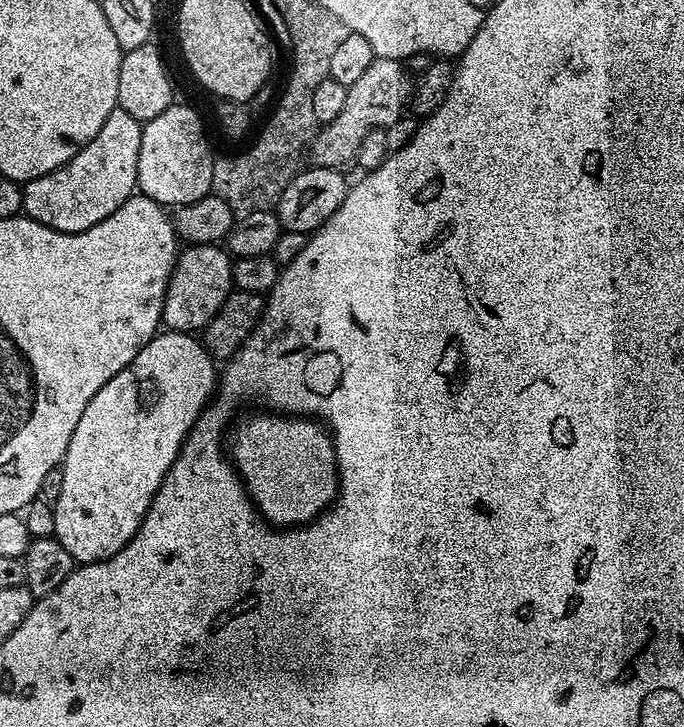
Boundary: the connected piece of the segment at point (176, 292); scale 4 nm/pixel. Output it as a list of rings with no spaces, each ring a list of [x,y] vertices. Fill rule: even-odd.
[[[215,243],[193,244],[184,249],[177,255],[176,265],[172,267],[172,279],[168,281],[168,293],[164,299],[162,324],[165,329],[174,332],[196,334],[220,313],[221,306],[234,290],[232,282],[234,260],[223,247]]]

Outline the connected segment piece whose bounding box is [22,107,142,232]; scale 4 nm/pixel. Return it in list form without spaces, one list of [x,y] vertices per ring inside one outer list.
[[[116,107],[110,118],[106,118],[102,130],[98,130],[98,134],[94,134],[94,138],[86,142],[86,146],[82,146],[82,150],[78,150],[68,164],[23,185],[23,215],[59,232],[85,232],[90,230],[90,226],[98,226],[98,222],[110,218],[110,214],[114,214],[114,210],[118,210],[118,206],[122,206],[122,202],[126,202],[137,191],[138,150],[142,150],[141,121],[136,120],[134,114],[126,114],[126,110]]]

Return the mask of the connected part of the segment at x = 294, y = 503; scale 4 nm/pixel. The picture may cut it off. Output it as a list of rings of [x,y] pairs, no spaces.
[[[263,410],[257,416],[248,416],[232,432],[230,460],[237,476],[244,483],[256,511],[269,525],[290,528],[309,524],[320,513],[332,507],[338,496],[340,478],[336,475],[336,448],[332,444],[332,433],[323,423],[312,418],[301,418],[295,414],[273,414]]]

